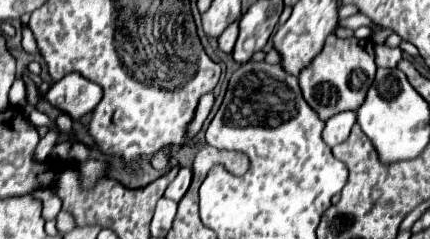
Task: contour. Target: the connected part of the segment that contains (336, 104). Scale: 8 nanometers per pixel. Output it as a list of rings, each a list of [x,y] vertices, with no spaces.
[[[334,33],[326,39],[324,49],[316,55],[310,65],[306,65],[300,73],[300,87],[304,93],[306,103],[318,113],[322,121],[330,119],[336,113],[342,111],[356,111],[364,99],[366,91],[372,85],[372,79],[376,75],[376,61],[374,61],[374,45],[368,41],[362,45],[356,37],[340,39]]]

